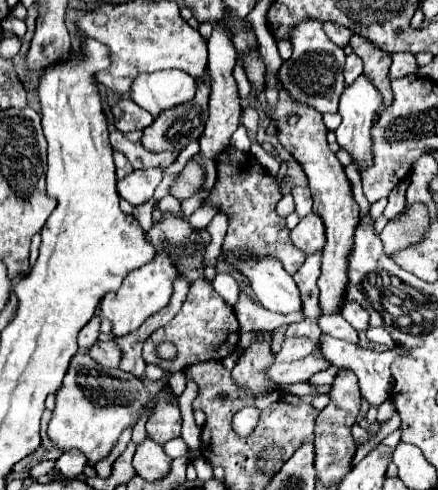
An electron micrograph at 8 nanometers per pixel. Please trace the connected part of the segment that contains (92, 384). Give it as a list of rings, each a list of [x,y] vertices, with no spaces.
[[[77,352],[71,358],[63,386],[55,392],[49,438],[61,450],[81,450],[89,458],[89,464],[95,466],[97,460],[105,458],[111,452],[121,432],[143,416],[149,400],[151,394],[139,378],[131,374],[123,378],[119,370],[107,370],[99,366],[87,352]]]

